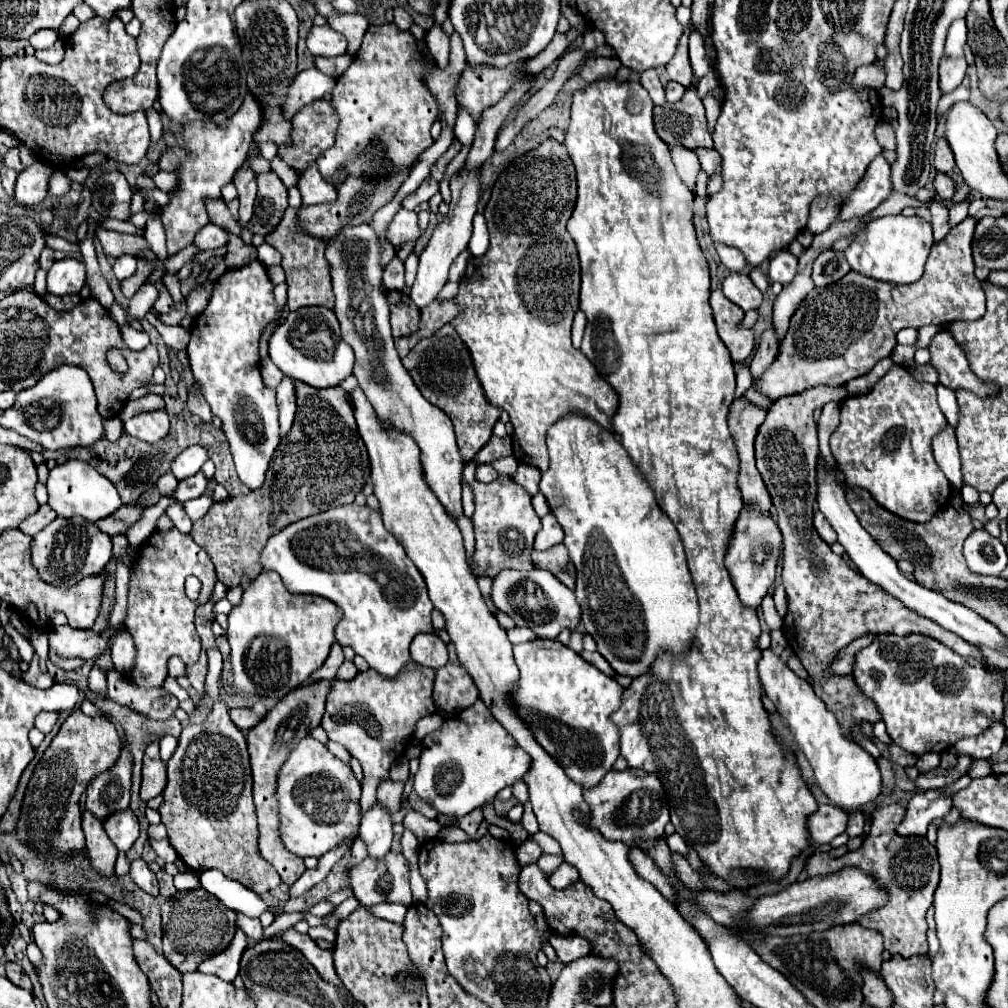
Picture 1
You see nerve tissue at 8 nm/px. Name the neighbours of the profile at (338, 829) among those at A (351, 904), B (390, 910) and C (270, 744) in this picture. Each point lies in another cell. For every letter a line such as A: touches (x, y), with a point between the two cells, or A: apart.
A: apart
B: apart
C: touches (277, 805)

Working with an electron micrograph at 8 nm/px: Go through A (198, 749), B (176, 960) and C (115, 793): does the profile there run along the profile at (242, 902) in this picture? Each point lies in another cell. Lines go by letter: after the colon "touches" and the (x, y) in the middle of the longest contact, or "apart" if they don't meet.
A: touches (233, 879)
B: touches (219, 900)
C: apart

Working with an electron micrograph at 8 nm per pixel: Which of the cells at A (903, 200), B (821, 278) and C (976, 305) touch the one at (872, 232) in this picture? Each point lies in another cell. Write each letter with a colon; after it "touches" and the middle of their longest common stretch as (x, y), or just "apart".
A: touches (882, 217)
B: touches (847, 261)
C: touches (896, 283)

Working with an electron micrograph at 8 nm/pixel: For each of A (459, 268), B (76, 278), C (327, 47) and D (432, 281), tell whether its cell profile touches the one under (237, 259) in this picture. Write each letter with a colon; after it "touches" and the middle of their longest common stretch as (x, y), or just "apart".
A: apart
B: apart
C: apart
D: apart

